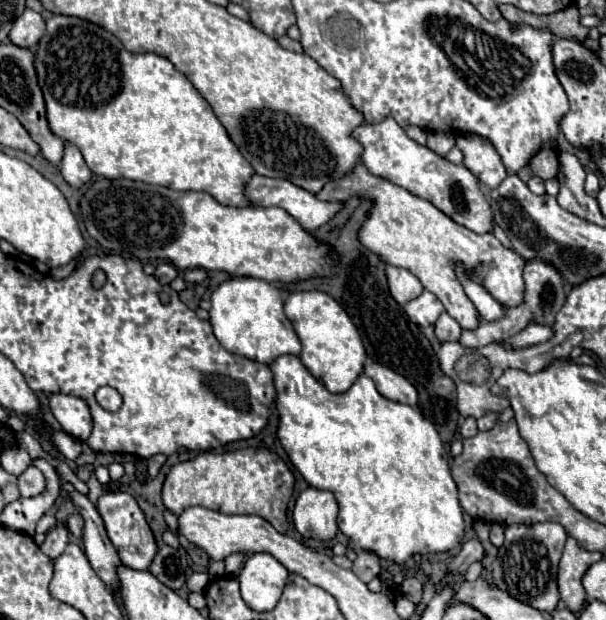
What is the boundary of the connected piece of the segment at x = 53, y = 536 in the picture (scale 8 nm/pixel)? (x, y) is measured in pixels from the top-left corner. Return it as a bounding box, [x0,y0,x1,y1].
[41,523,69,559]

